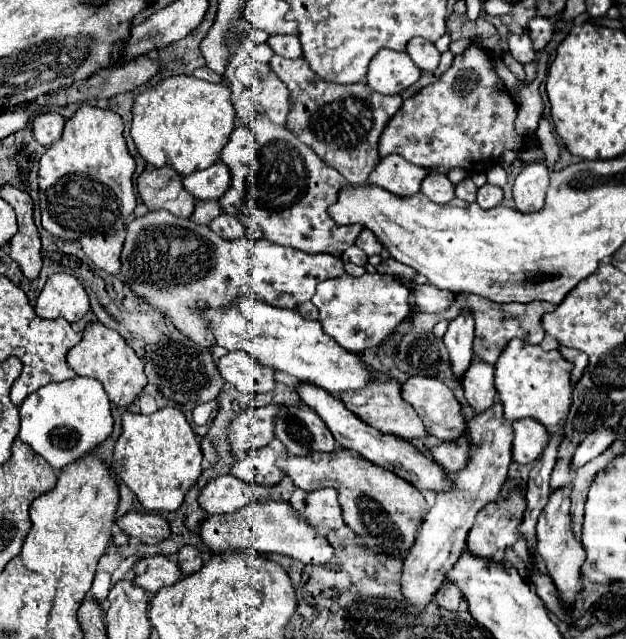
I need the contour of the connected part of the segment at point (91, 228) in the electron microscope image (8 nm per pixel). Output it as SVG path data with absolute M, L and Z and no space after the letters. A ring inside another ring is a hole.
M83 104L67 124L61 114L43 112L33 118L31 128L35 140L49 146L39 160L43 228L61 240L79 240L85 234L95 236L121 230L123 220L137 204L131 182L135 160L127 152L121 116L107 108Z

